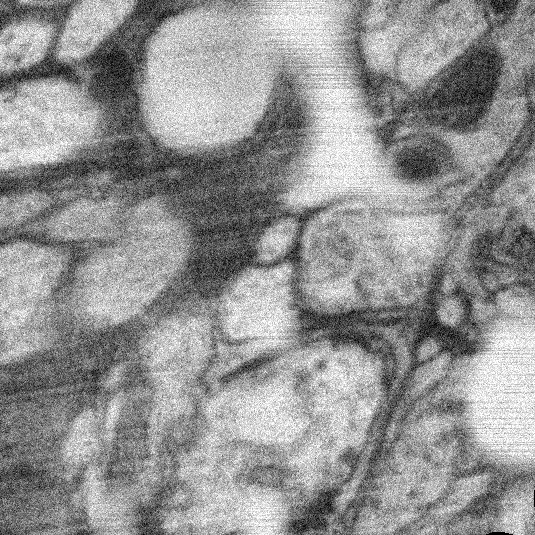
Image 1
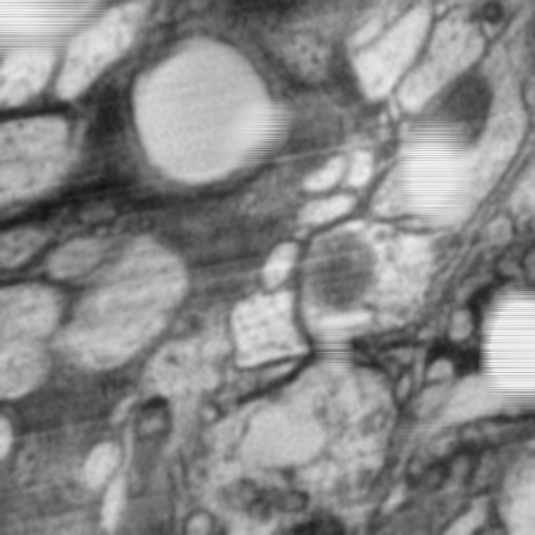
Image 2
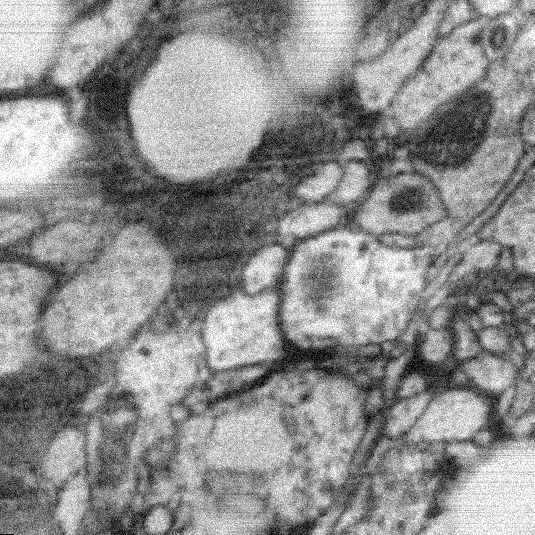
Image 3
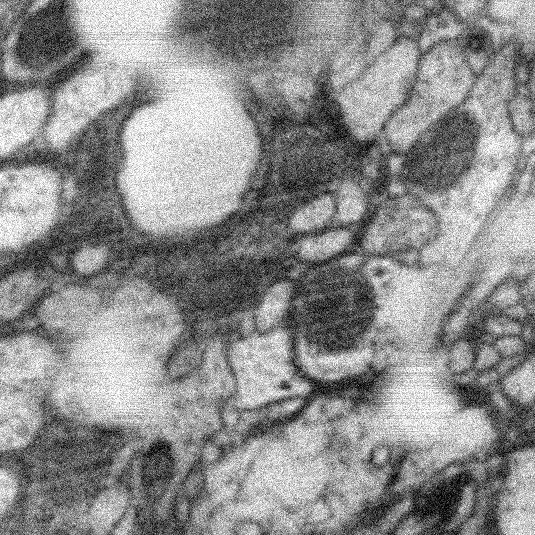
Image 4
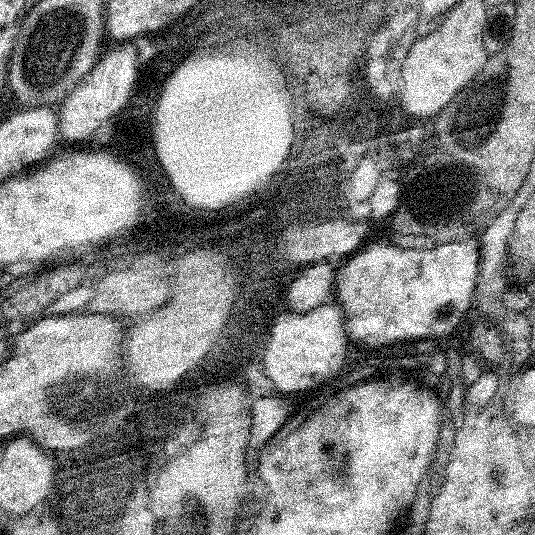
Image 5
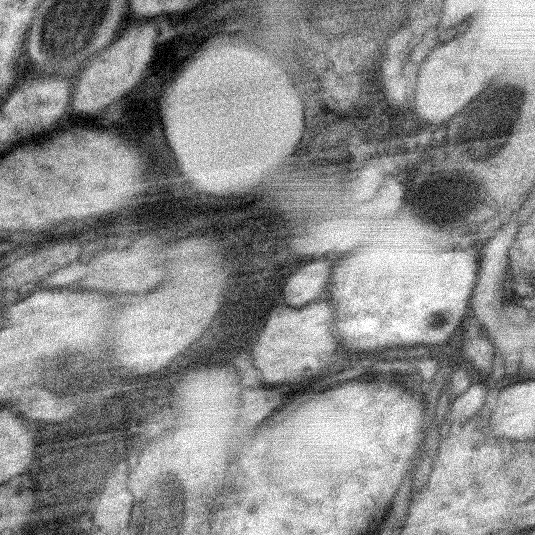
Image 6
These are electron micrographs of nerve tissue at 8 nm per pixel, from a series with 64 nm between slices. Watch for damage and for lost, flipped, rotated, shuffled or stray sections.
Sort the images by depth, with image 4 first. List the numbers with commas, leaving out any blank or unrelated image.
4, 2, 3, 1, 6, 5

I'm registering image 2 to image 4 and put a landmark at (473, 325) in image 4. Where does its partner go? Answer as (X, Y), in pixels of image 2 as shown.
(474, 294)

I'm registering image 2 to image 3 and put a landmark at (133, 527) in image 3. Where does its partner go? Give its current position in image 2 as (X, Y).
(175, 533)

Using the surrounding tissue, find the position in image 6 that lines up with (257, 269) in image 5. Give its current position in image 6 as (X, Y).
(257, 259)

